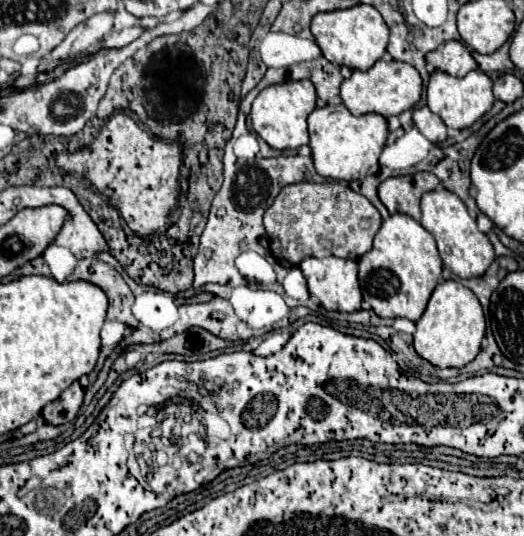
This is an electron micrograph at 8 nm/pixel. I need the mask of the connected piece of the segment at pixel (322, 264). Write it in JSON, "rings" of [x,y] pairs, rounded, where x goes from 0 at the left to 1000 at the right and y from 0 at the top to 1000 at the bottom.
{"rings":[[[645,478],[626,481],[584,481],[573,493],[580,519],[588,522],[588,541],[595,552],[611,560],[622,578],[649,578],[649,582],[679,582],[691,567],[691,545],[683,526],[683,493],[676,485],[656,485]]]}

